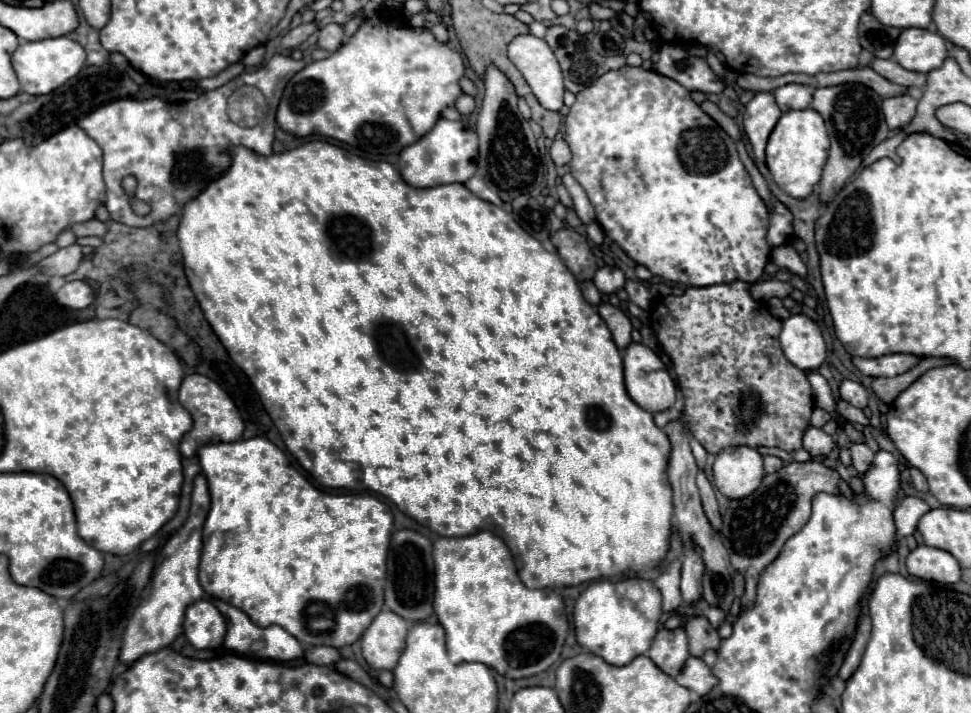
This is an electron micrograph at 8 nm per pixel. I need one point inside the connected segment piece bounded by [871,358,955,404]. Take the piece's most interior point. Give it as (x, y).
(886, 389)

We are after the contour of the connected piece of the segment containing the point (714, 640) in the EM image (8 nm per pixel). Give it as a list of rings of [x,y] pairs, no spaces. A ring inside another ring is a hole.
[[[681,616],[677,620],[685,624],[691,656],[701,658],[705,650],[719,650],[721,638],[717,636],[717,630],[709,624],[705,616]]]

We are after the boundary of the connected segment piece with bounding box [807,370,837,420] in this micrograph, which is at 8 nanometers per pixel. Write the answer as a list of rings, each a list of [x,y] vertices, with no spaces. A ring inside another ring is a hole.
[[[811,370],[811,372],[807,374],[807,378],[809,378],[809,382],[811,382],[811,388],[813,388],[813,396],[815,396],[817,408],[827,410],[827,412],[837,420],[835,400],[833,400],[833,396],[831,396],[831,388],[829,388],[827,380],[825,380],[819,372],[815,372],[815,370]]]

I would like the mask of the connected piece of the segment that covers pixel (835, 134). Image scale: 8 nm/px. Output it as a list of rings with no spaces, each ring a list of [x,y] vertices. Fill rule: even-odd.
[[[841,84],[841,86],[817,88],[813,94],[811,108],[825,118],[827,134],[831,134],[829,136],[831,150],[829,150],[827,164],[823,168],[823,178],[819,182],[819,188],[821,188],[819,200],[823,204],[829,204],[835,198],[835,194],[845,186],[845,182],[855,174],[855,170],[861,166],[871,146],[877,146],[883,140],[887,140],[891,130],[887,128],[887,122],[881,112],[881,98],[871,88],[865,88],[863,84]]]

